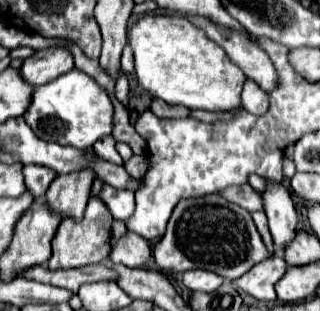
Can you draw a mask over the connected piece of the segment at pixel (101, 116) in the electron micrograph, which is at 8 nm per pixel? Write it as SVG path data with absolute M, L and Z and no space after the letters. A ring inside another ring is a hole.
M73 68L55 80L33 90L31 106L23 114L31 130L41 140L51 140L73 148L91 148L99 138L113 130L113 104L107 92L85 72Z

